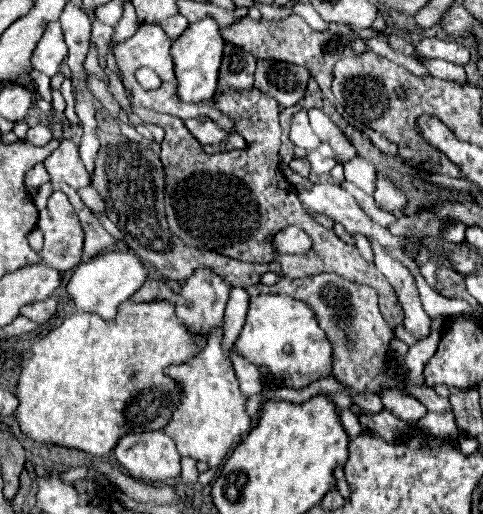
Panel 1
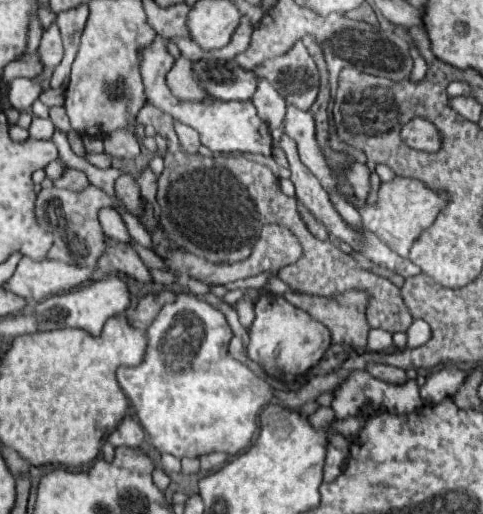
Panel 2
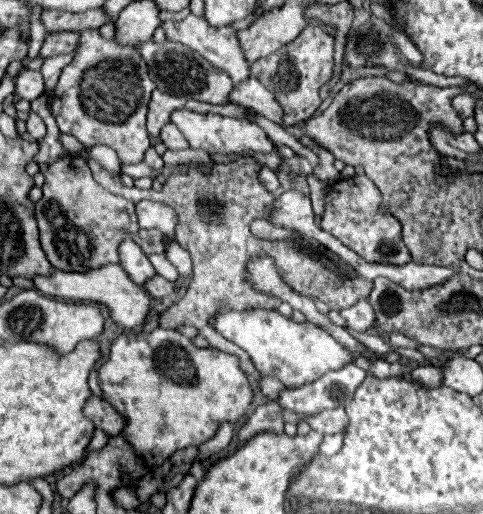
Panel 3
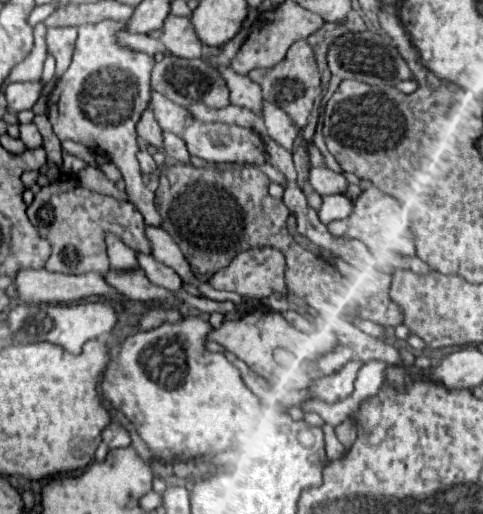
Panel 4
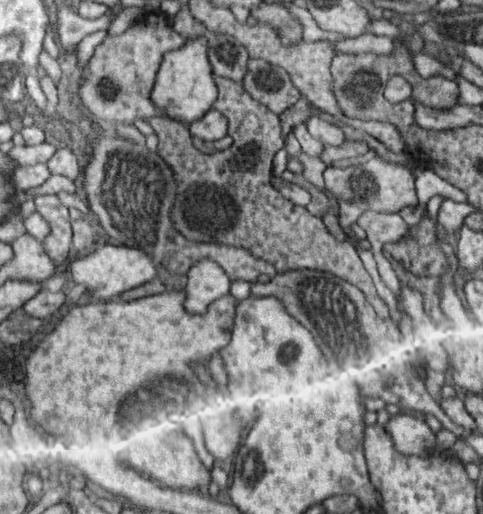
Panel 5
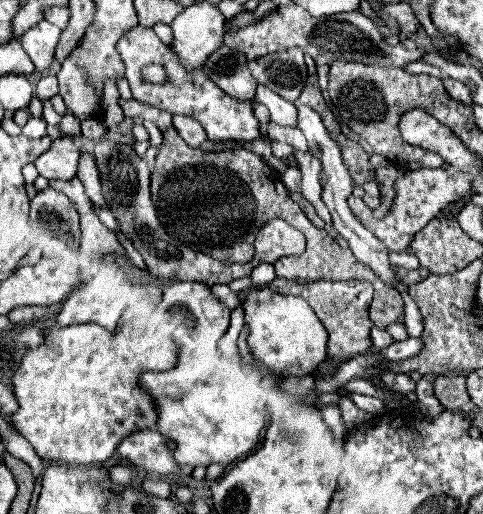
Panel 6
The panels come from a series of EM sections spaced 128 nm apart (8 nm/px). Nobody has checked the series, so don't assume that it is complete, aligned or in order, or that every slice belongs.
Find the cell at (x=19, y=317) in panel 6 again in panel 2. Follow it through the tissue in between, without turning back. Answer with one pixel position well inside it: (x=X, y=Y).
(x=1, y=304)

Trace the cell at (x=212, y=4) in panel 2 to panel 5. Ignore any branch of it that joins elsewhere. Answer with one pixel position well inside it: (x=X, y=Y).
(x=185, y=89)

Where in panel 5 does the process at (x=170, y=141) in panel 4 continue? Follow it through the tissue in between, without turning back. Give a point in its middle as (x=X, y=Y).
(x=213, y=128)

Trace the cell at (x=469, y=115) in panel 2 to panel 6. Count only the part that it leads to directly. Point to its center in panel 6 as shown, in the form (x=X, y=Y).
(x=456, y=91)

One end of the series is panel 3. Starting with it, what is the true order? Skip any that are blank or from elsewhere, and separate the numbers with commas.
3, 4, 2, 6, 1, 5

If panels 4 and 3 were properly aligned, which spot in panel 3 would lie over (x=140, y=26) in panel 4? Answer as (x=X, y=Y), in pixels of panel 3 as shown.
(x=145, y=18)

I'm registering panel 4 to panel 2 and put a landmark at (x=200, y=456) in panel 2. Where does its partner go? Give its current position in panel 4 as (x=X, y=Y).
(x=195, y=464)

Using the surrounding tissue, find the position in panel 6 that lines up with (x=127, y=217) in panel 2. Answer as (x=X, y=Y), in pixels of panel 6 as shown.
(x=120, y=213)

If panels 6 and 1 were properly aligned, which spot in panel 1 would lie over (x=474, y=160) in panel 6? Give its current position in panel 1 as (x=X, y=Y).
(x=481, y=164)

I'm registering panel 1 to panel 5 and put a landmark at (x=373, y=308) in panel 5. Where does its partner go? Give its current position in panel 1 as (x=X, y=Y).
(x=380, y=306)

